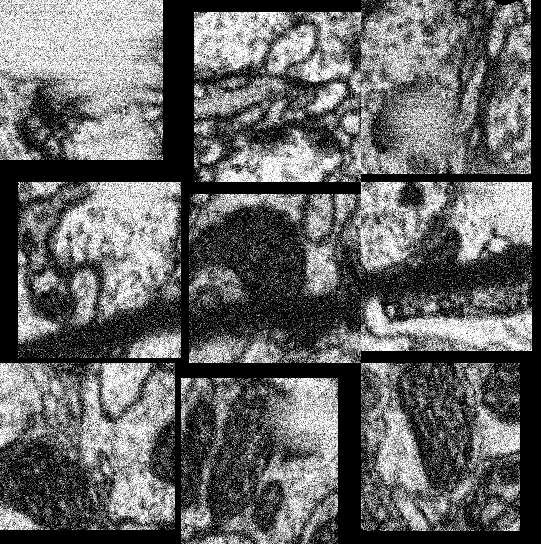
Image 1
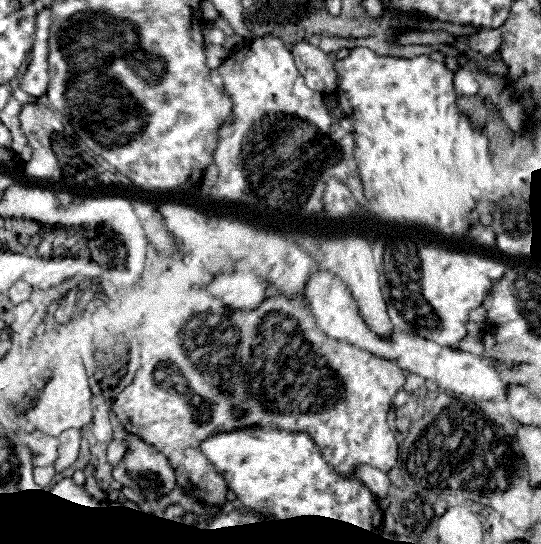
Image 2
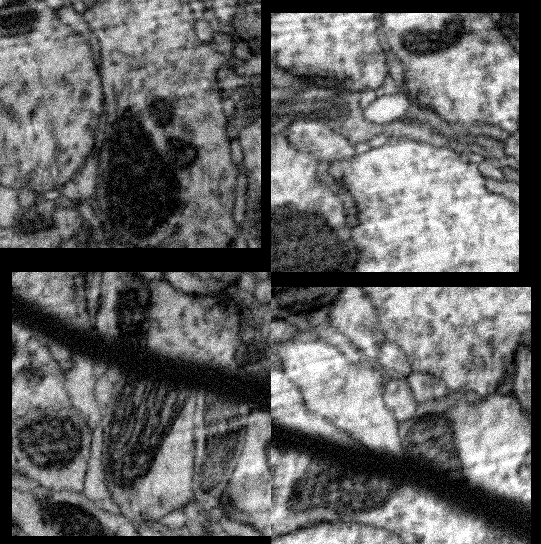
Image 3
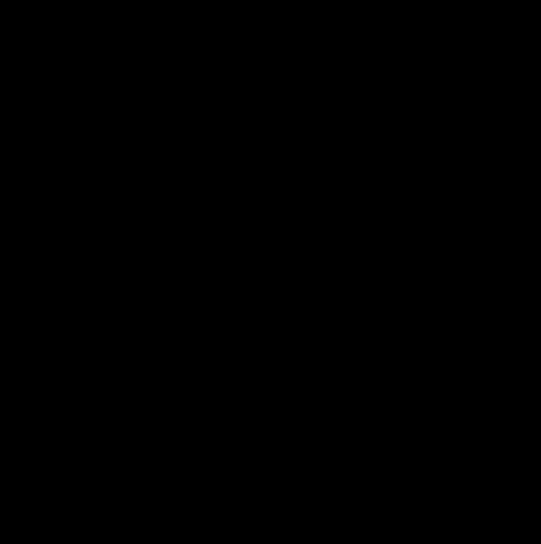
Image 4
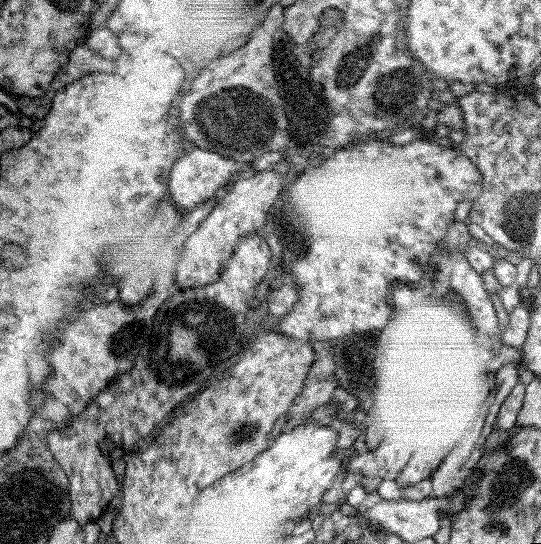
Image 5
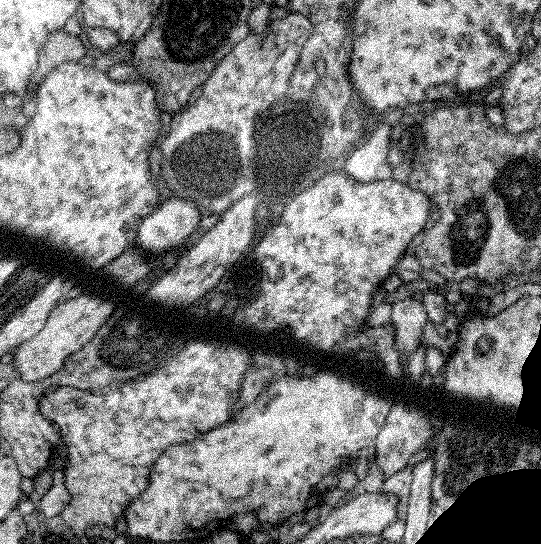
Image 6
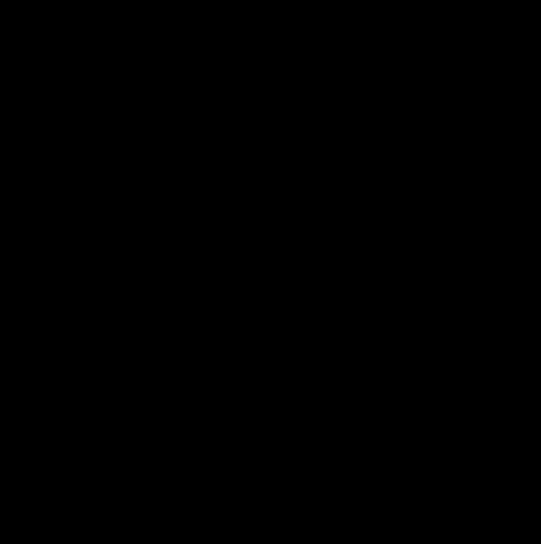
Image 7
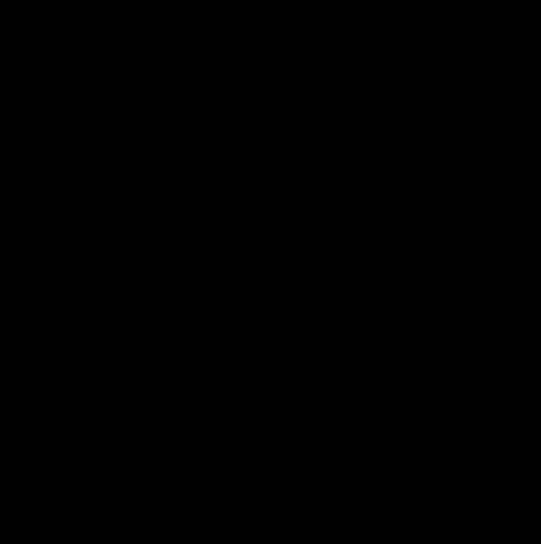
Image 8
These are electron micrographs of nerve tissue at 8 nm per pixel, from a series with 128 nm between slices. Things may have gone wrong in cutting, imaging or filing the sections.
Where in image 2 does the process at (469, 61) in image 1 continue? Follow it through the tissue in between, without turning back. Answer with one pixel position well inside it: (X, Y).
(33, 83)

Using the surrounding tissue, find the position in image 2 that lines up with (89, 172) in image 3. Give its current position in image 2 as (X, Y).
(41, 77)

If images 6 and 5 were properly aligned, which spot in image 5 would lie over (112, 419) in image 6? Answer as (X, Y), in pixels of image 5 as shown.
(160, 462)

